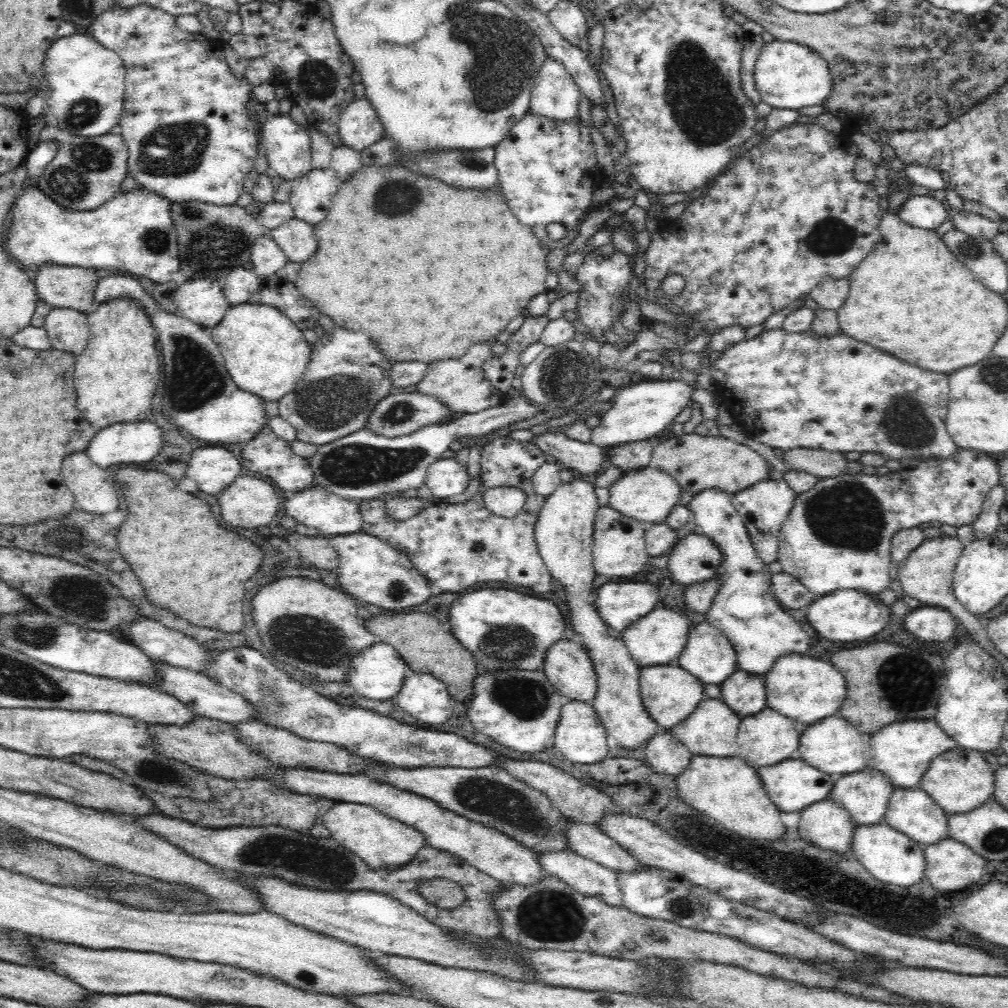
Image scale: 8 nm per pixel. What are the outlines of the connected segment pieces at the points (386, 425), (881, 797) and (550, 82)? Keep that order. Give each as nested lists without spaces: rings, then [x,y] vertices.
[[[416,391],[398,393],[378,400],[374,410],[370,410],[370,414],[366,416],[366,424],[363,428],[384,437],[398,438],[425,426],[442,424],[447,421],[446,416],[448,416],[446,407],[434,397],[418,394]]]
[[[863,768],[854,774],[844,774],[831,787],[827,798],[850,813],[854,825],[882,822],[895,787],[875,768]]]
[[[546,56],[540,66],[533,89],[529,110],[554,122],[576,118],[580,89],[566,67]]]

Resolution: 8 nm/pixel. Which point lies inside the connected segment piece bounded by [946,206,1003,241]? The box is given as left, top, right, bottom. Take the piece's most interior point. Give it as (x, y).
(977, 226)

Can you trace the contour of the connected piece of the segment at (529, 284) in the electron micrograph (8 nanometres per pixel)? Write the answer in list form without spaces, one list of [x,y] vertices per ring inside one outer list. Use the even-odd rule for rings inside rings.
[[[362,165],[350,180],[342,182],[338,194],[333,196],[330,216],[326,216],[318,226],[314,225],[314,236],[318,240],[316,254],[302,264],[298,270],[295,288],[307,301],[312,302],[320,314],[326,314],[332,318],[332,322],[340,328],[368,330],[368,338],[378,346],[378,350],[388,356],[394,362],[420,362],[431,363],[441,361],[442,358],[459,359],[473,344],[490,341],[506,331],[508,323],[516,316],[522,315],[526,304],[536,296],[545,293],[546,280],[546,256],[548,249],[540,246],[538,239],[530,228],[518,226],[518,219],[510,214],[510,207],[504,201],[502,192],[474,190],[456,190],[441,180],[432,177],[424,177],[408,170],[404,166],[366,166]],[[386,218],[396,228],[398,234],[386,234]]]

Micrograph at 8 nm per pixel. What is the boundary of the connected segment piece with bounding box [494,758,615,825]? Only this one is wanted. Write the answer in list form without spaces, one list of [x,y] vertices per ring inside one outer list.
[[[504,760],[494,764],[510,774],[510,776],[524,784],[532,790],[538,790],[540,794],[546,795],[546,799],[560,811],[565,818],[572,822],[582,824],[594,824],[608,812],[615,810],[614,803],[610,803],[608,797],[603,796],[596,788],[580,784],[576,778],[570,774],[558,770],[556,766],[544,764],[544,762],[526,762],[526,760]]]

